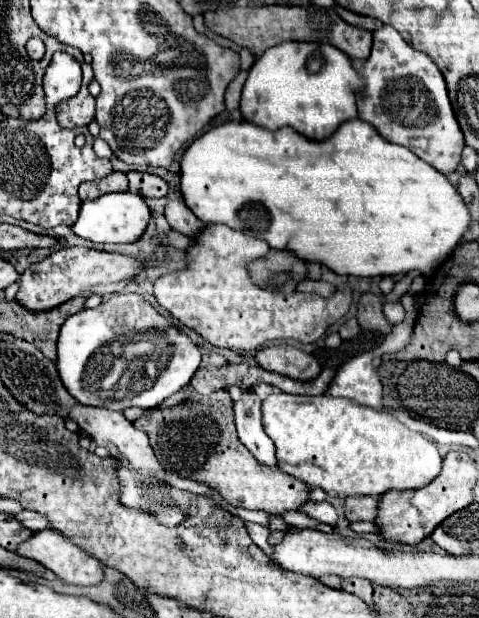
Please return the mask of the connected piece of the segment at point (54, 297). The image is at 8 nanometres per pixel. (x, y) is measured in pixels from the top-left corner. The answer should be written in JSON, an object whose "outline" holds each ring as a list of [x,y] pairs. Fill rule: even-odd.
{"outline":[[[65,246],[51,256],[31,264],[23,274],[19,274],[19,290],[17,290],[17,302],[23,304],[23,308],[33,312],[45,312],[51,310],[75,296],[89,298],[91,294],[105,296],[115,294],[127,286],[129,280],[139,276],[147,266],[147,260],[125,256],[125,254],[111,254],[111,252],[99,252],[89,250],[81,246]]]}

